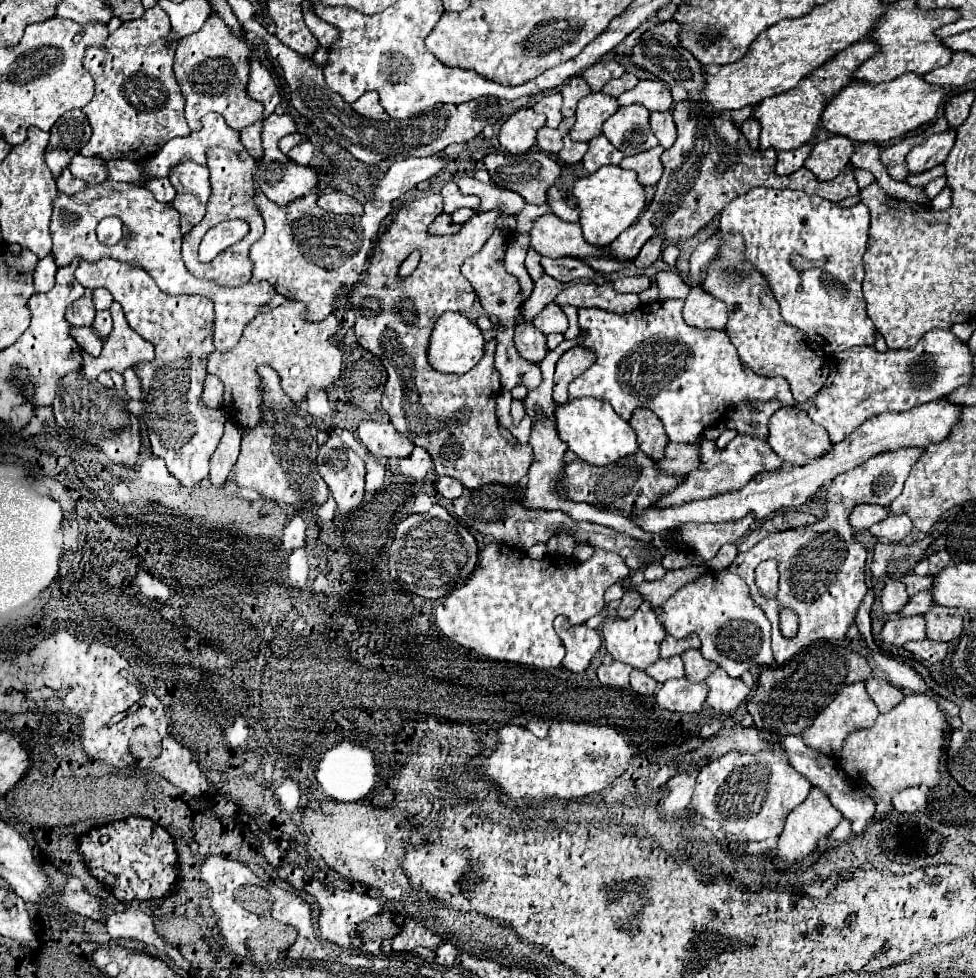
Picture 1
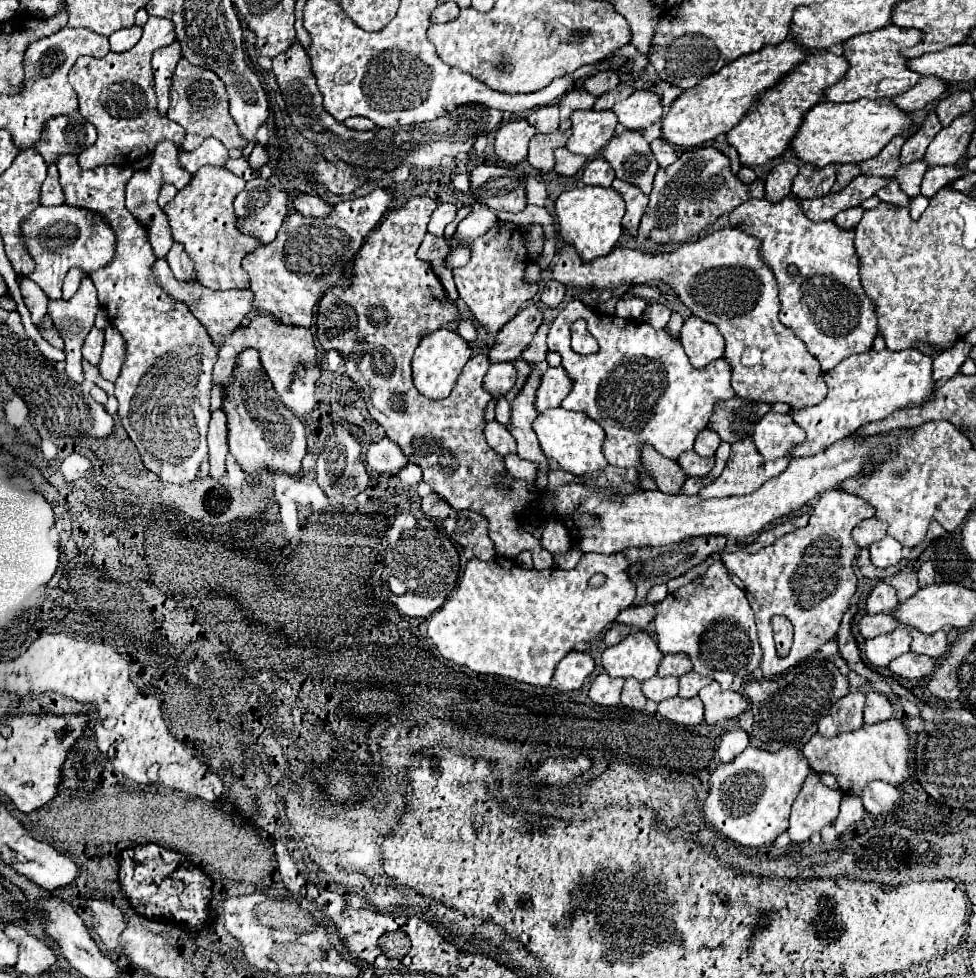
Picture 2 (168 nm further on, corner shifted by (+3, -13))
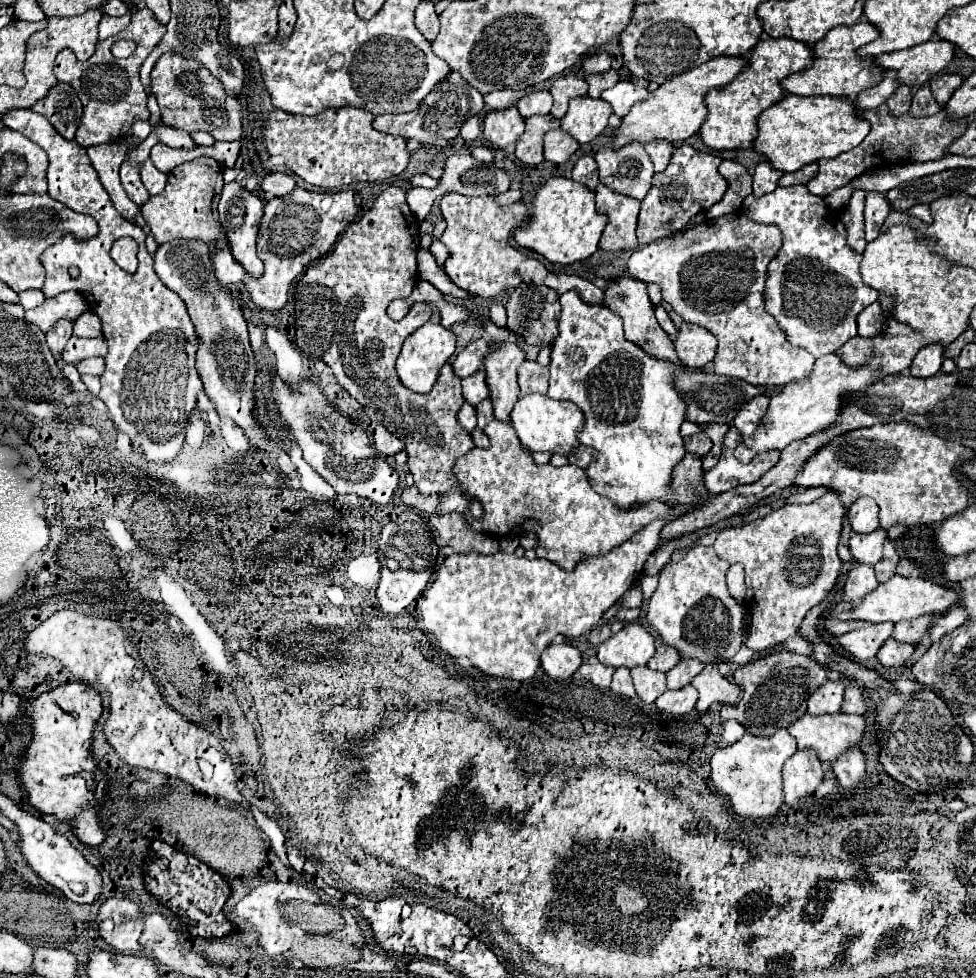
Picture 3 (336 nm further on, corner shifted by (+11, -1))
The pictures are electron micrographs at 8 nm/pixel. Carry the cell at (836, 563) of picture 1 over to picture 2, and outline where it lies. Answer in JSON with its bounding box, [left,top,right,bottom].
[722,490,872,678]

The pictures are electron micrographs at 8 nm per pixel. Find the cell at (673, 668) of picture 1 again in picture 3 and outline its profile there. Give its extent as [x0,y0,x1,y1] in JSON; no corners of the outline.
[630,666,666,704]

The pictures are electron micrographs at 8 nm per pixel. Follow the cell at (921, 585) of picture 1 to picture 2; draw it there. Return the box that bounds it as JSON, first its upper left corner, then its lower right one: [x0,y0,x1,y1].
[890,570,920,602]

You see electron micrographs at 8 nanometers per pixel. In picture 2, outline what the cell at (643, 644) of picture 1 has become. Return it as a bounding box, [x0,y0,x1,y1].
[602,632,662,682]

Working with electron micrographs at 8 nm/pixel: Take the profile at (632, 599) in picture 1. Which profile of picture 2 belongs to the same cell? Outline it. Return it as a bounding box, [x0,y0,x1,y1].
[604,624,632,646]

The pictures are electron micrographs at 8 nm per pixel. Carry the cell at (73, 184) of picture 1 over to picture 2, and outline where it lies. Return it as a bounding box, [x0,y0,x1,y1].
[40,164,64,206]

